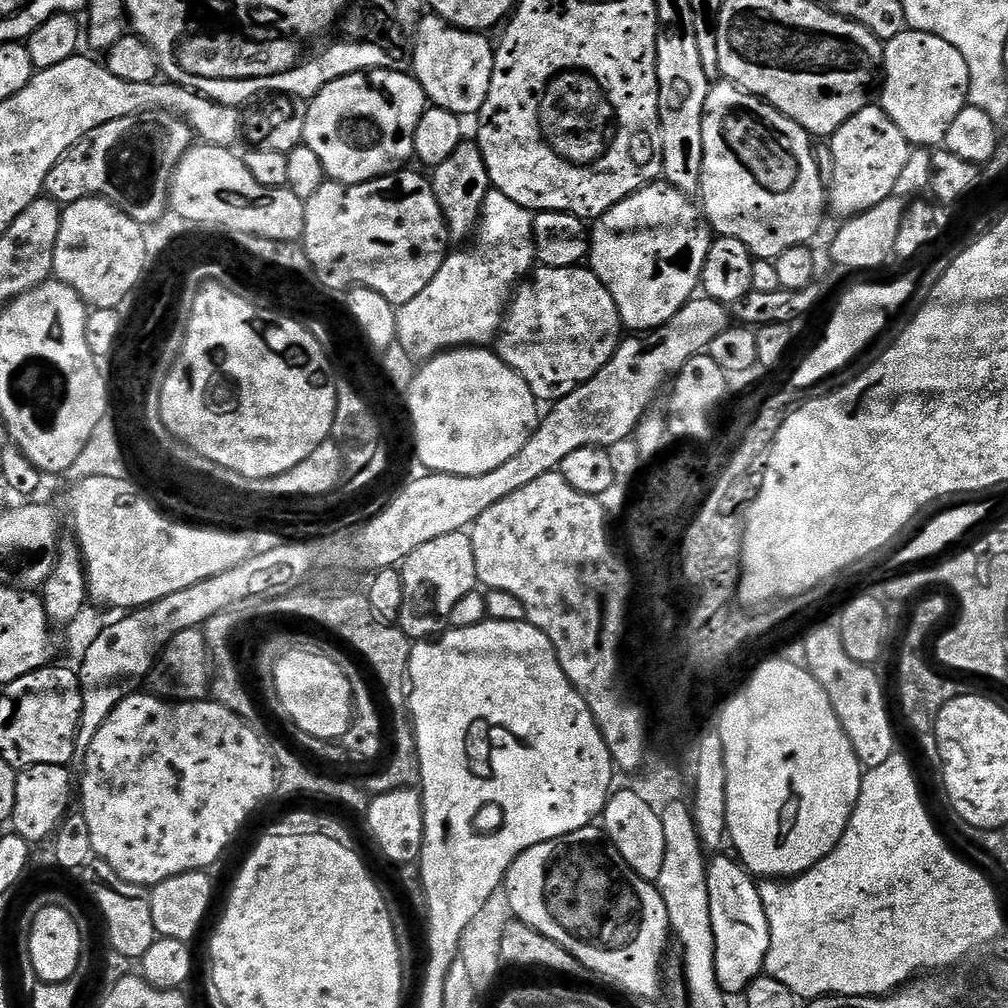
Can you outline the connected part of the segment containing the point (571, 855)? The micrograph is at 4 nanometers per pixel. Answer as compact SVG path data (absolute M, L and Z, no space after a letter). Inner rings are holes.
M589 826L582 830L574 830L557 840L551 840L545 844L535 844L532 848L526 849L508 868L504 877L502 891L506 894L506 898L510 898L510 910L515 919L526 922L526 926L538 930L538 934L546 934L546 938L554 938L554 942L558 942L558 946L570 950L570 954L574 954L574 958L578 958L580 965L589 973L593 972L594 975L601 976L604 980L609 980L614 987L621 988L626 995L637 996L640 1000L652 1000L655 996L659 997L661 995L662 965L666 960L664 951L668 948L668 940L670 941L666 902L662 902L662 894L653 881L643 880L638 873L635 873L627 865L622 858L622 854L619 853L619 850L615 848L605 835L603 827Z

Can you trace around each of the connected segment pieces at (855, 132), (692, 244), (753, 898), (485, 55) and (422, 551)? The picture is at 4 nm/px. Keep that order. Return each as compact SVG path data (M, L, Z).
M879 106L858 110L854 118L847 120L830 138L834 158L834 182L826 189L826 200L840 218L857 216L870 206L878 206L892 195L894 182L898 182L900 171L906 167L910 151L908 139L894 126L894 122Z
M653 182L630 194L594 221L590 228L587 263L602 286L610 290L614 306L618 306L621 325L629 333L639 334L670 322L670 318L697 295L702 266L706 266L706 254L710 254L713 239L714 233L693 197L682 194L682 190L667 182Z
M716 854L708 860L706 890L710 893L710 922L714 922L714 970L718 970L718 986L722 986L729 997L735 998L747 992L750 982L754 982L764 972L766 954L770 950L770 922L766 922L760 884L739 859L724 855Z
M435 14L421 15L420 25L416 27L416 37L412 43L412 67L410 69L411 75L416 77L416 80L422 86L424 93L428 95L429 105L441 108L442 110L450 110L450 114L461 118L475 117L482 110L482 106L486 102L486 94L490 94L490 78L494 74L494 58L496 57L496 50L493 41L488 41L489 37L483 32L467 32L461 28L455 28L450 22L446 22L440 16Z
M467 531L446 534L418 546L414 554L406 557L400 568L402 578L402 610L398 627L413 642L436 638L445 631L450 610L464 595L477 591L478 581L474 570L474 546Z

